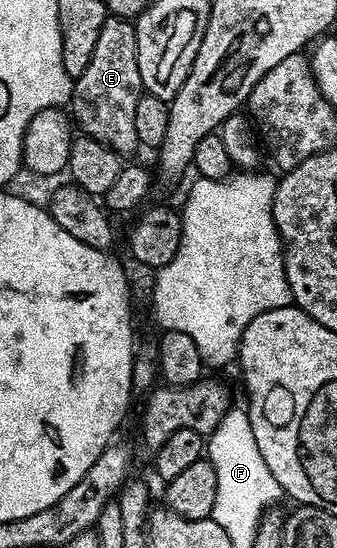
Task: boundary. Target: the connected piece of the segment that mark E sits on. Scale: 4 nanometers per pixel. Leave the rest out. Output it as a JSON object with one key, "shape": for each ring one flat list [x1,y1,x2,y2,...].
{"shape":[[107,17,104,29,96,40,96,50,88,69,74,80,74,91,68,104,73,122,80,128,83,136,108,145,118,155,129,157,140,144,136,137,136,101,144,93,140,81,140,65,136,61,136,29,128,19]]}

